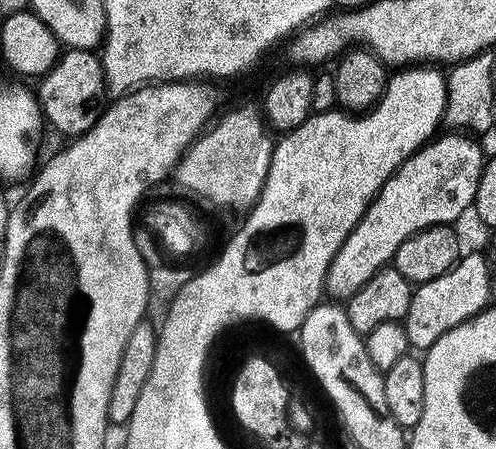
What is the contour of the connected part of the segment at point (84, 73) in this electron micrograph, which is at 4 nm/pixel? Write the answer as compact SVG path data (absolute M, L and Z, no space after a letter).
M66 50L57 63L45 75L40 76L38 83L41 84L35 87L44 122L48 126L50 123L61 134L69 135L65 137L87 134L107 106L105 63L97 54L96 50Z

